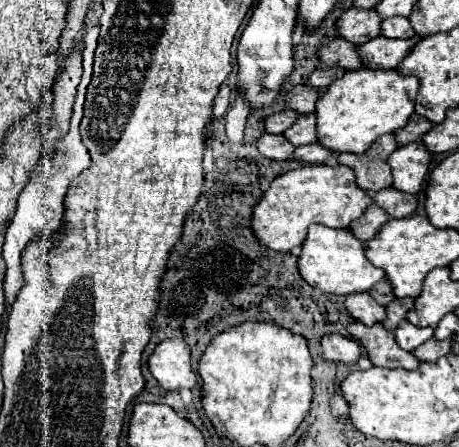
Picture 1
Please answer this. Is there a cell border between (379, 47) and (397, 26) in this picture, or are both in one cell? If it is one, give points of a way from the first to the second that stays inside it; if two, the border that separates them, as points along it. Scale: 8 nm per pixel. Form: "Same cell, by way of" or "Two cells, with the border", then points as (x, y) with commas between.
Two cells, with the border (381, 35), (392, 39), (409, 39), (412, 38), (416, 33)

